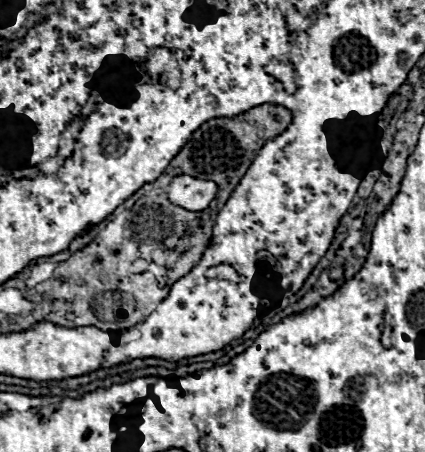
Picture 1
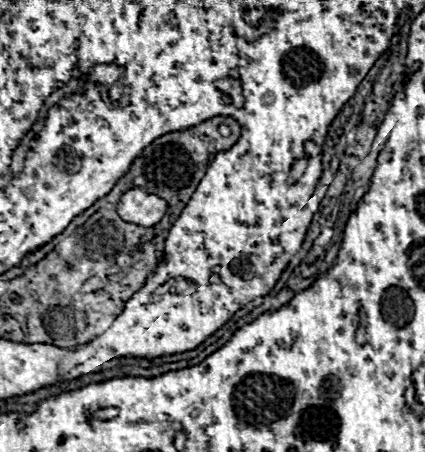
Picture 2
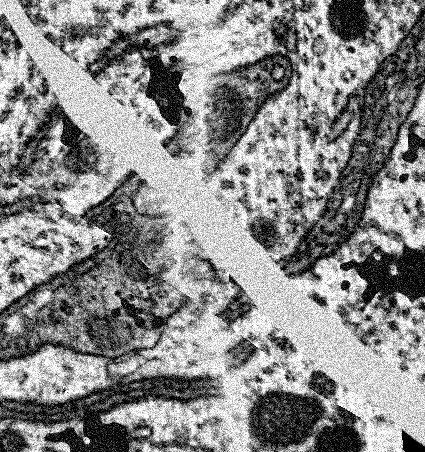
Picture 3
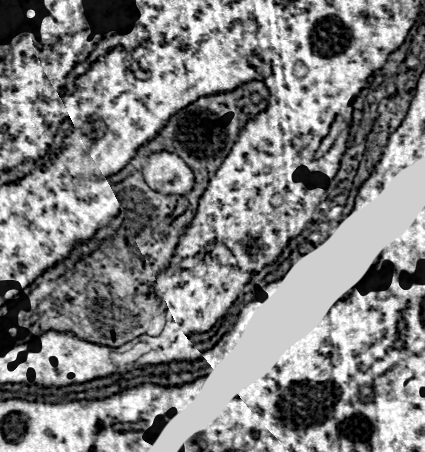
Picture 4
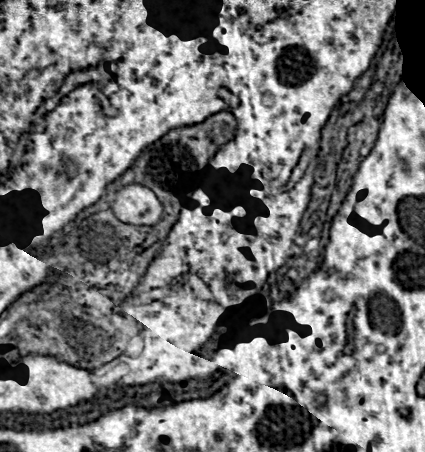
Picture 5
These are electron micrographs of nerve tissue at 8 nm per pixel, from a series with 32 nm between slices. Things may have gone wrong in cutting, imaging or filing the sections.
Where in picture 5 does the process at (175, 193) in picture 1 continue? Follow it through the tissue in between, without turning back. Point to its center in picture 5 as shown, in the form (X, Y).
(136, 205)

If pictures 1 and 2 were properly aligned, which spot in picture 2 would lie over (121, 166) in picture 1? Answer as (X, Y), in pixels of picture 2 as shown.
(74, 184)

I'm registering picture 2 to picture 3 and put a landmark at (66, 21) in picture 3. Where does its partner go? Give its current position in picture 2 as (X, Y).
(21, 51)

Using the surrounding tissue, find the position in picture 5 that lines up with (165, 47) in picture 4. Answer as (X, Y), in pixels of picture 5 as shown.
(137, 83)

